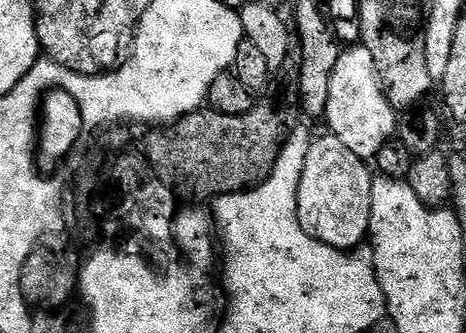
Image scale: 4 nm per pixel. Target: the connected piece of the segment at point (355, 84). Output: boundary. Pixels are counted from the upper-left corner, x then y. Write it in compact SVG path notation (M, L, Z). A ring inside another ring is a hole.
M357 44L345 49L338 56L334 64L334 70L330 76L328 99L326 108L322 115L323 121L328 121L331 137L337 138L354 152L354 156L365 160L375 159L376 154L387 144L393 141L396 134L396 123L398 121L397 111L392 109L388 103L388 98L384 94L384 89L380 86L380 79L376 76L376 65L370 56L370 52L363 44Z

